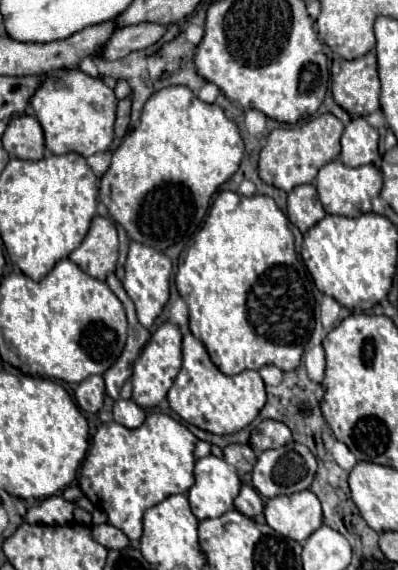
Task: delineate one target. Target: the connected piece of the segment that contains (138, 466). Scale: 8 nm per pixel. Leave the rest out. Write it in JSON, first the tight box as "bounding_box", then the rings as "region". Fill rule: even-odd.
{"bounding_box":[79,414,197,542],"region":[[[149,414],[135,430],[105,422],[97,428],[81,466],[79,488],[95,508],[107,514],[109,524],[123,530],[131,542],[137,542],[143,532],[143,512],[167,496],[187,492],[193,486],[195,444],[197,438],[167,414]]]}

